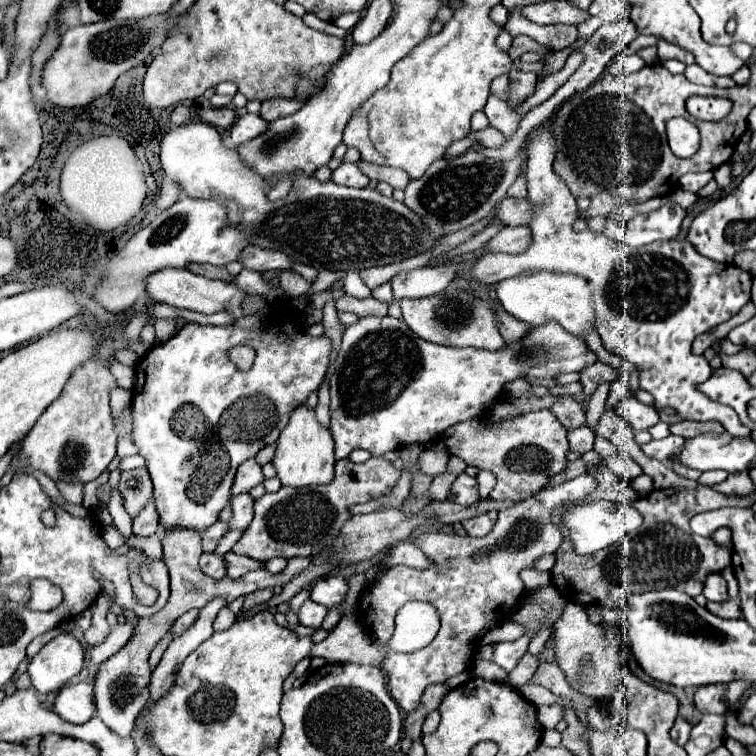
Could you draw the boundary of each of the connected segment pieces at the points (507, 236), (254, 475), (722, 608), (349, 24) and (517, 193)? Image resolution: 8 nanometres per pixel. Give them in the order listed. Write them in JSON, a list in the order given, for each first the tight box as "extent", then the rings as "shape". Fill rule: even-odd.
[{"extent":[490,226,532,254],"shape":[[[504,226],[490,242],[490,252],[506,252],[506,254],[522,254],[532,242],[532,230],[528,226]]]},{"extent":[232,458,264,496],"shape":[[[254,458],[246,460],[244,464],[240,464],[236,478],[234,478],[234,486],[232,486],[232,496],[242,494],[242,492],[250,492],[254,486],[262,484],[264,474],[262,474],[262,466],[258,466],[258,462]]]},{"extent":[706,600,742,618],"shape":[[[728,600],[728,602],[708,602],[706,608],[716,614],[716,616],[722,616],[722,618],[738,618],[742,616],[740,612],[740,606],[736,600]]]},{"extent":[334,12,360,30],"shape":[[[348,12],[348,14],[342,14],[334,24],[340,26],[340,28],[344,28],[344,30],[352,30],[358,20],[360,20],[360,14],[358,12]]]},{"extent":[508,173,526,198],"shape":[[[524,173],[520,174],[516,178],[516,182],[508,188],[508,196],[514,196],[514,198],[524,198],[526,196],[526,178]]]}]

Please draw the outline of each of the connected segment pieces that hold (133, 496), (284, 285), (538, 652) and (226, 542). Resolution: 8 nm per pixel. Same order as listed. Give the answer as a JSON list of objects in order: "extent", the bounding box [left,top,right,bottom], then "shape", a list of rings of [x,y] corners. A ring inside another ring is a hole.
[{"extent":[118,468,152,518],"shape":[[[146,468],[122,472],[118,488],[120,488],[120,494],[124,498],[124,508],[130,514],[130,518],[136,518],[136,514],[152,500],[152,482]]]},{"extent":[278,270,312,298],"shape":[[[284,270],[284,272],[280,272],[278,280],[280,280],[280,288],[282,288],[282,290],[286,292],[286,296],[290,296],[290,298],[308,294],[308,290],[310,290],[310,286],[312,286],[312,282],[304,280],[304,278],[302,278],[298,272],[294,272],[294,270]]]},{"extent":[528,630,552,662],"shape":[[[542,630],[540,634],[536,634],[532,638],[532,642],[528,646],[528,650],[538,658],[538,662],[542,662],[542,650],[544,650],[544,646],[546,646],[546,642],[548,642],[550,636],[552,636],[552,630]]]},{"extent":[215,530,244,556],"shape":[[[231,530],[226,535],[224,535],[215,550],[215,553],[222,556],[227,552],[231,551],[234,544],[241,538],[244,531],[240,530]]]}]

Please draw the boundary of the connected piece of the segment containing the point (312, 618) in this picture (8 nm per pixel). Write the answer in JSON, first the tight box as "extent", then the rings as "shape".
{"extent":[300,600,328,628],"shape":[[[306,600],[302,606],[300,606],[300,624],[304,626],[312,626],[312,628],[320,628],[324,616],[326,616],[328,608],[322,608],[322,604],[316,604],[312,600]]]}

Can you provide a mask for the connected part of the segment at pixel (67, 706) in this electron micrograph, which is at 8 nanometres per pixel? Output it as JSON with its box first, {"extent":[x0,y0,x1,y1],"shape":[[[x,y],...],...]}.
{"extent":[54,682,94,724],"shape":[[[78,682],[78,684],[66,684],[58,690],[54,698],[54,712],[70,722],[70,724],[84,724],[94,714],[94,690],[92,684]]]}

